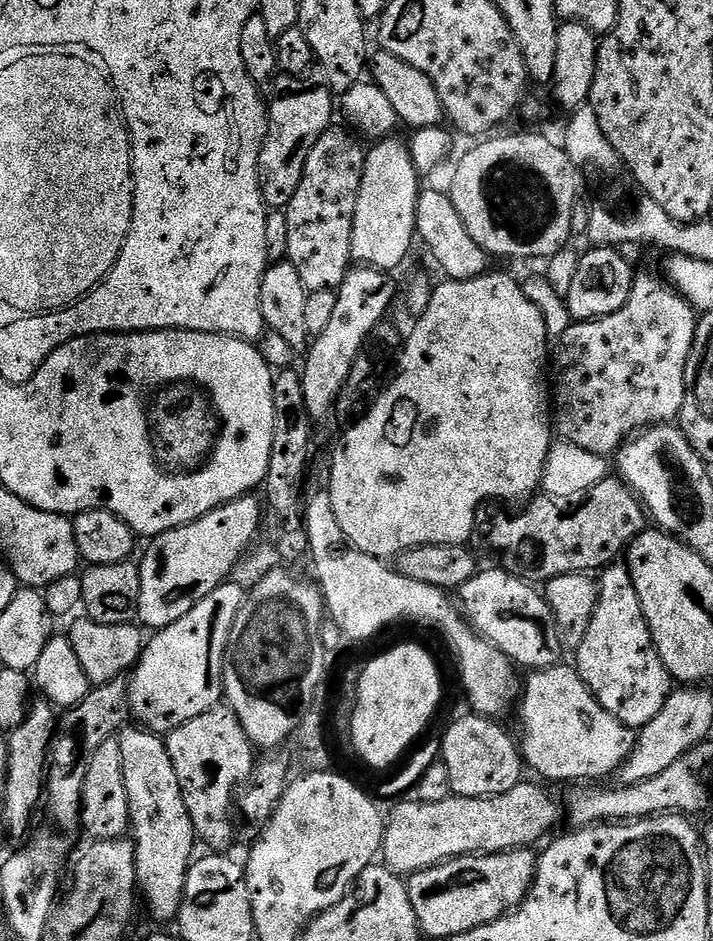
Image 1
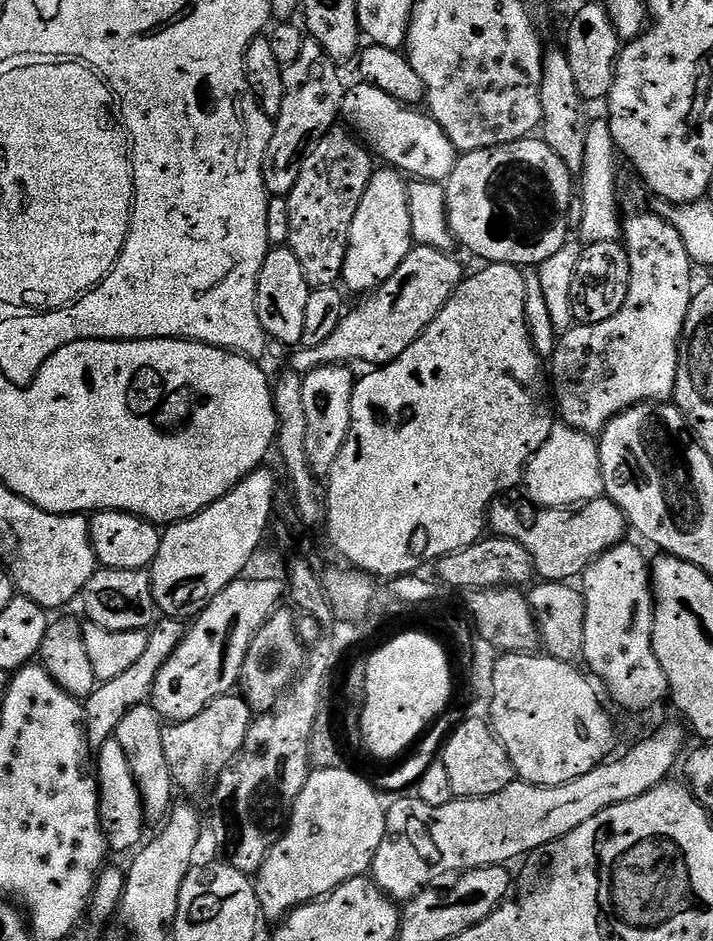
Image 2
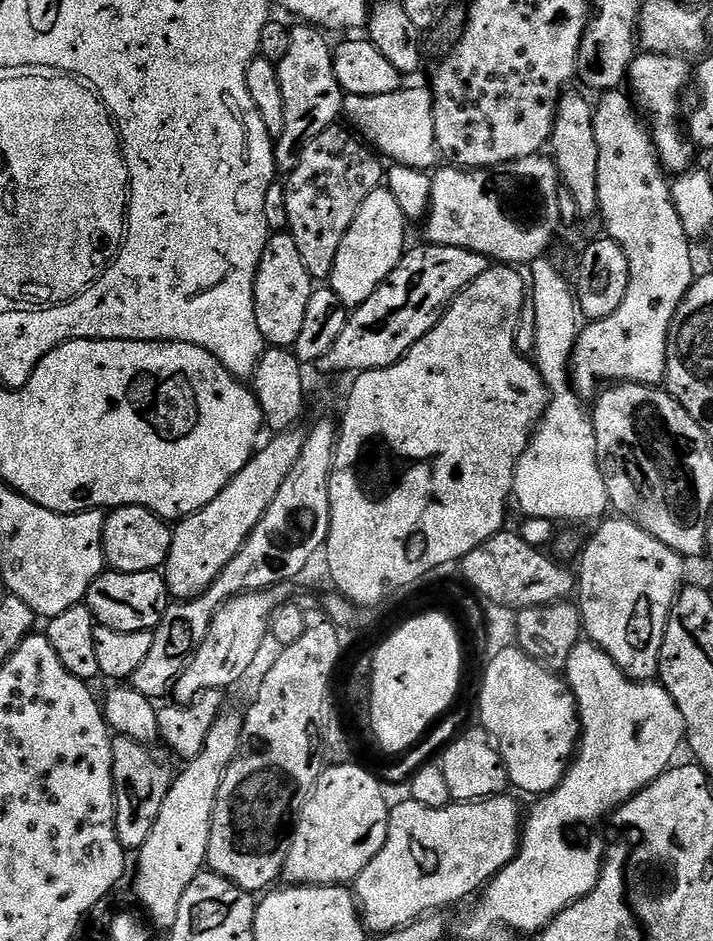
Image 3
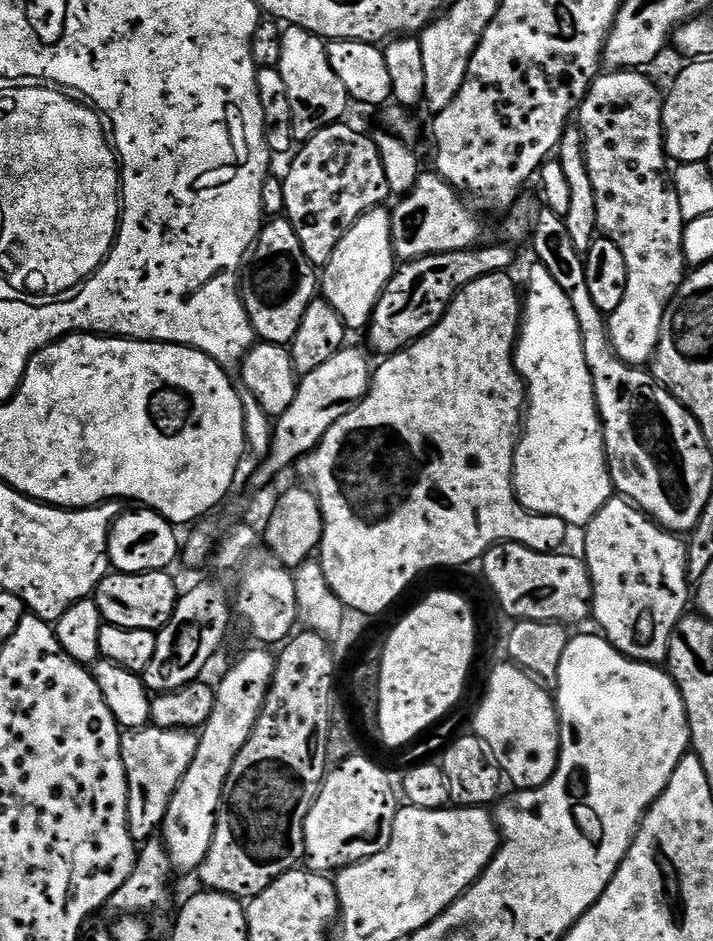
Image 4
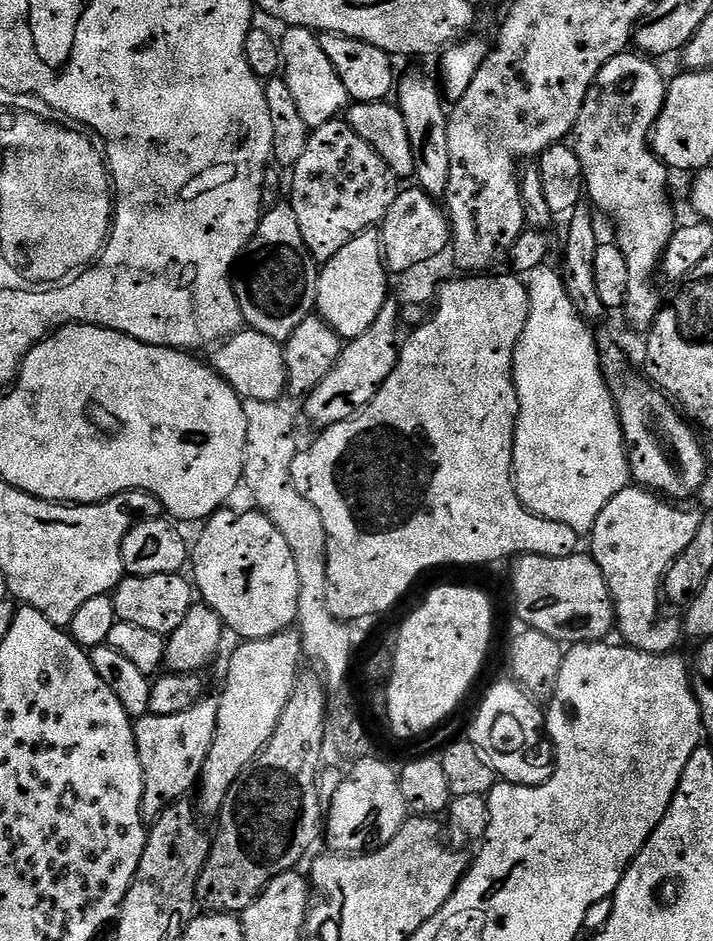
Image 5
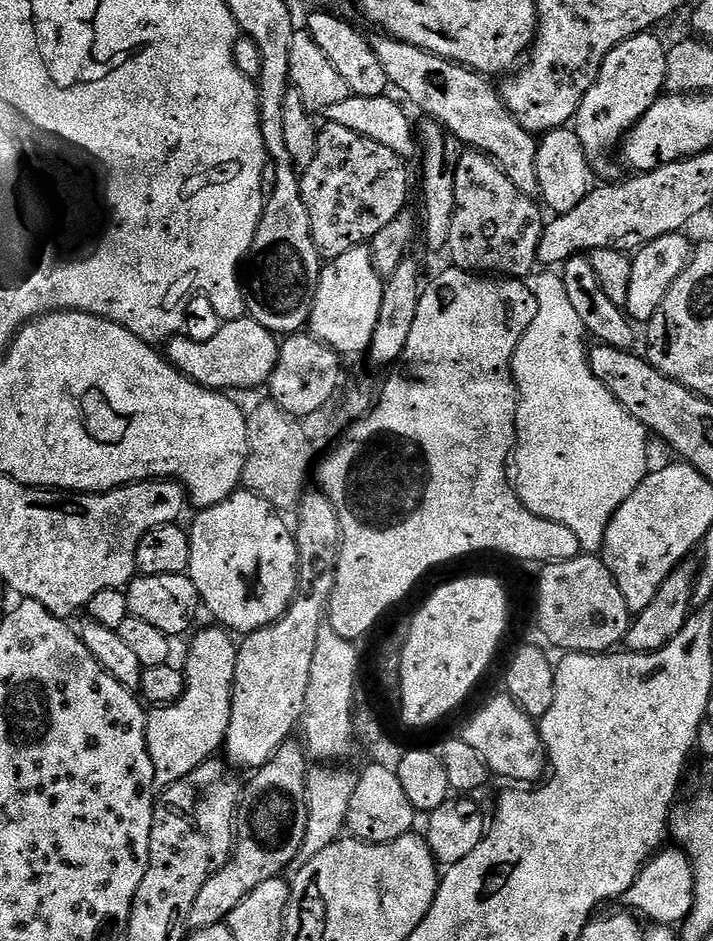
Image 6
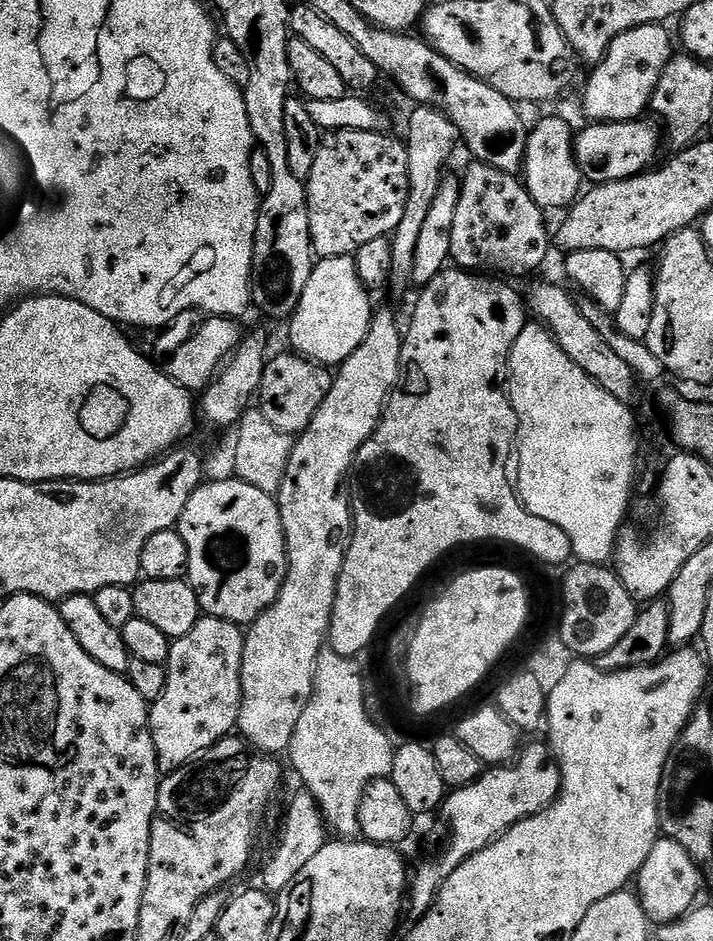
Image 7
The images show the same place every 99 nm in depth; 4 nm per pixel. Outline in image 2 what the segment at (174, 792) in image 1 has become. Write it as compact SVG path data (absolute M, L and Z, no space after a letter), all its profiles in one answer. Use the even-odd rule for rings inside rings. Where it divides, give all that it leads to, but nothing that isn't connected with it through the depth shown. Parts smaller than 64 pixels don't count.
M151 703L139 704L118 722L118 730L114 739L122 742L122 750L126 750L126 758L130 762L130 770L136 779L138 790L142 794L144 814L149 821L163 821L174 807L172 792L174 781L170 774L170 766L166 766L166 750L162 750L162 717L152 709Z

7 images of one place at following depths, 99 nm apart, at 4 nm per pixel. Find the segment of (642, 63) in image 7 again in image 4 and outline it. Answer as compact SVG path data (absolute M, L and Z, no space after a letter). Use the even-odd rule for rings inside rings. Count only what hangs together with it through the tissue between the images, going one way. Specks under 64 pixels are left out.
M605 71L597 75L596 79L588 86L588 93L584 96L578 109L578 127L584 139L584 153L586 154L586 166L590 170L590 183L594 185L594 202L598 206L598 222L596 223L599 235L603 239L614 242L618 250L622 250L622 258L626 258L626 298L618 305L618 310L614 310L607 317L608 338L612 343L612 349L622 358L626 364L633 366L644 366L651 361L656 354L656 347L660 341L660 331L664 321L664 311L668 308L680 287L684 284L686 275L686 265L684 262L684 251L682 250L682 238L684 237L685 218L684 211L680 205L680 199L676 193L676 186L673 177L668 176L670 161L664 151L664 102L662 92L656 89L656 84L643 71Z

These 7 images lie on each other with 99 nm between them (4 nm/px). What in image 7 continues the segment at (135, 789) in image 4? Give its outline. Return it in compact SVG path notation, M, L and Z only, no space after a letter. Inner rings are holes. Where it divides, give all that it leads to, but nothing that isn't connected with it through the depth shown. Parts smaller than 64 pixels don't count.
M204 614L194 626L194 630L190 630L190 634L172 641L166 665L168 670L166 690L162 690L158 699L151 701L148 714L148 726L152 730L156 761L161 773L167 774L178 770L219 740L237 731L236 723L242 702L240 675L245 635L245 629L241 625Z

